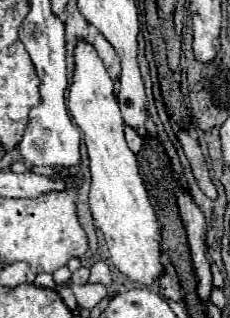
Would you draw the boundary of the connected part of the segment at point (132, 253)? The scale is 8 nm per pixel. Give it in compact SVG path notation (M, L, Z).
M79 38L75 46L75 72L69 86L67 108L75 126L83 132L89 154L89 206L95 226L105 236L113 264L133 282L149 286L155 278L163 274L159 252L159 224L155 218L155 210L151 208L149 194L143 186L141 174L137 170L137 160L125 144L123 118L115 100L113 80L109 78L93 44L89 44L85 38Z

